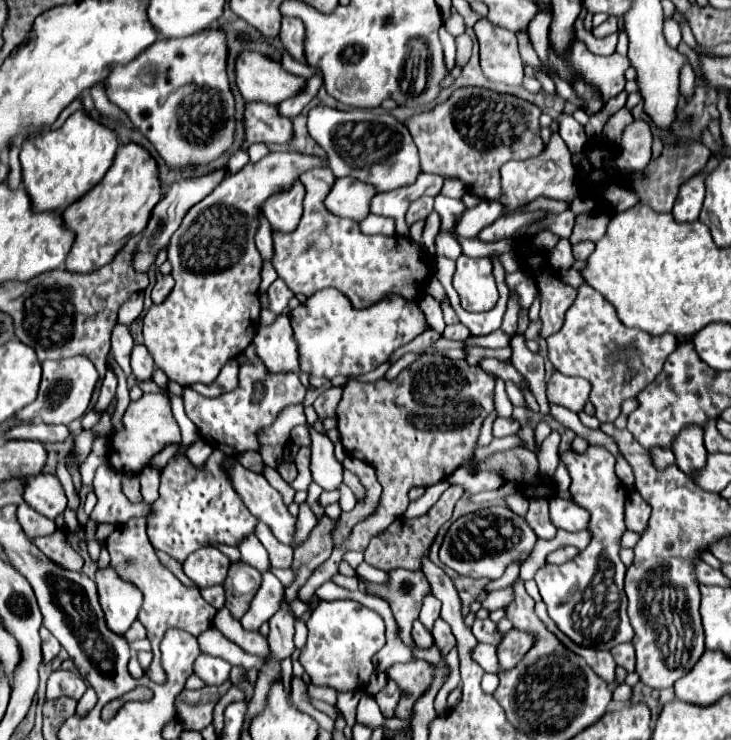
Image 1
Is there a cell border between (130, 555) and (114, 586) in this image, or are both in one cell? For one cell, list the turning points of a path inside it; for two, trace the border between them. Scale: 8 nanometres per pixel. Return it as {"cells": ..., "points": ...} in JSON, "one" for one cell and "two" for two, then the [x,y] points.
{"cells":"two","points":[[110,565],[124,581],[137,585],[140,593],[143,593],[143,601],[138,613],[138,619]]}

